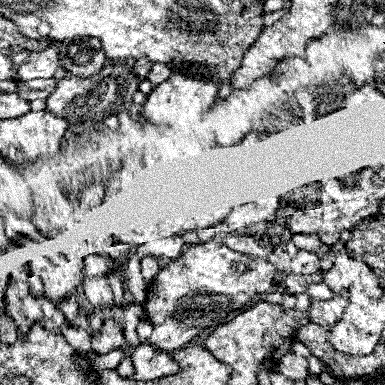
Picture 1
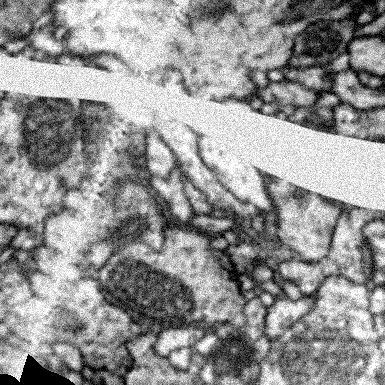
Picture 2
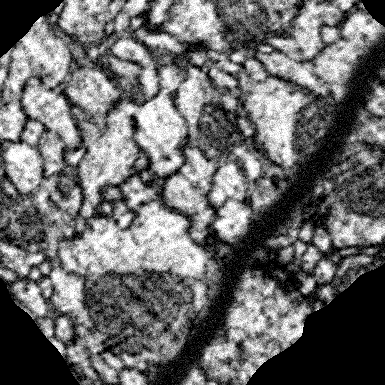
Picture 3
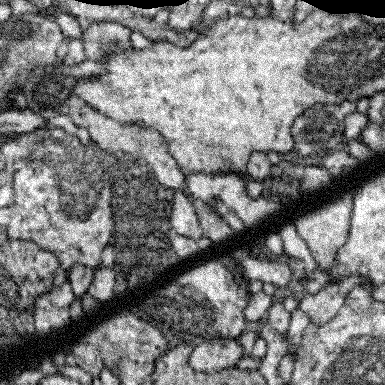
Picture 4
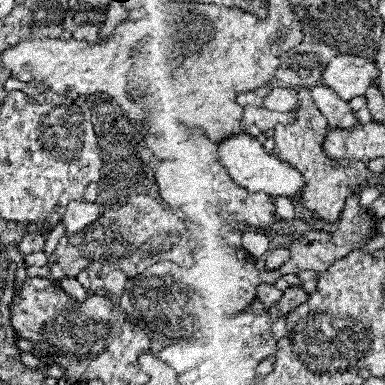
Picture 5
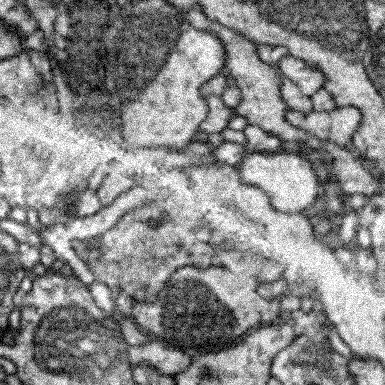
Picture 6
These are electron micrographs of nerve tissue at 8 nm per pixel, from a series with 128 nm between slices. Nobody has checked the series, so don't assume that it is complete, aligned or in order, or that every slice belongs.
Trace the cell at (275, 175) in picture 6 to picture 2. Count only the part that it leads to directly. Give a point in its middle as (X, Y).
(236, 173)

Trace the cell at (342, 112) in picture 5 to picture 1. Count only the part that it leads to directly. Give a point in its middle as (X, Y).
(6, 106)

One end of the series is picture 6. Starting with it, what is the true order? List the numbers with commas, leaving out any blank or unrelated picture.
6, 3, 5, 2, 4, 1

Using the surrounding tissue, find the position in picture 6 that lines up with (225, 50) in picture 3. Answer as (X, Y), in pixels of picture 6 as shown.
(294, 308)

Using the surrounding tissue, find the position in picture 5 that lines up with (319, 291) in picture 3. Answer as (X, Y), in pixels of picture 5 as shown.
(9, 232)

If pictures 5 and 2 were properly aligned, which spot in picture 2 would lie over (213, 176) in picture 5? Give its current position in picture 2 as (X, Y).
(209, 182)

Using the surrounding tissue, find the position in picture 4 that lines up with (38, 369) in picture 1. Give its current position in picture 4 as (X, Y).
(354, 333)

